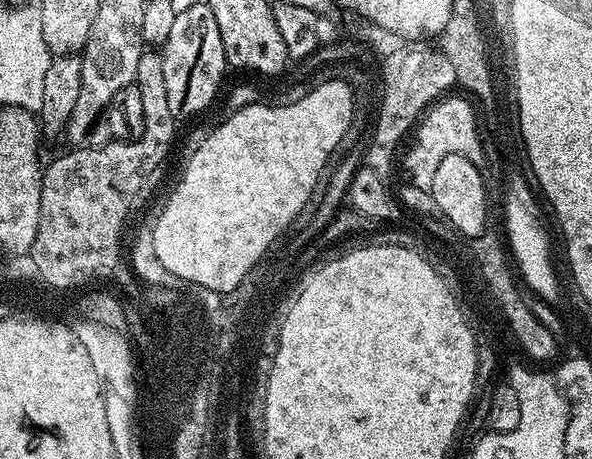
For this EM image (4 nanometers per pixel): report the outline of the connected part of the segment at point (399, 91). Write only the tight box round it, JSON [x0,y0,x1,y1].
[364,40,458,174]

